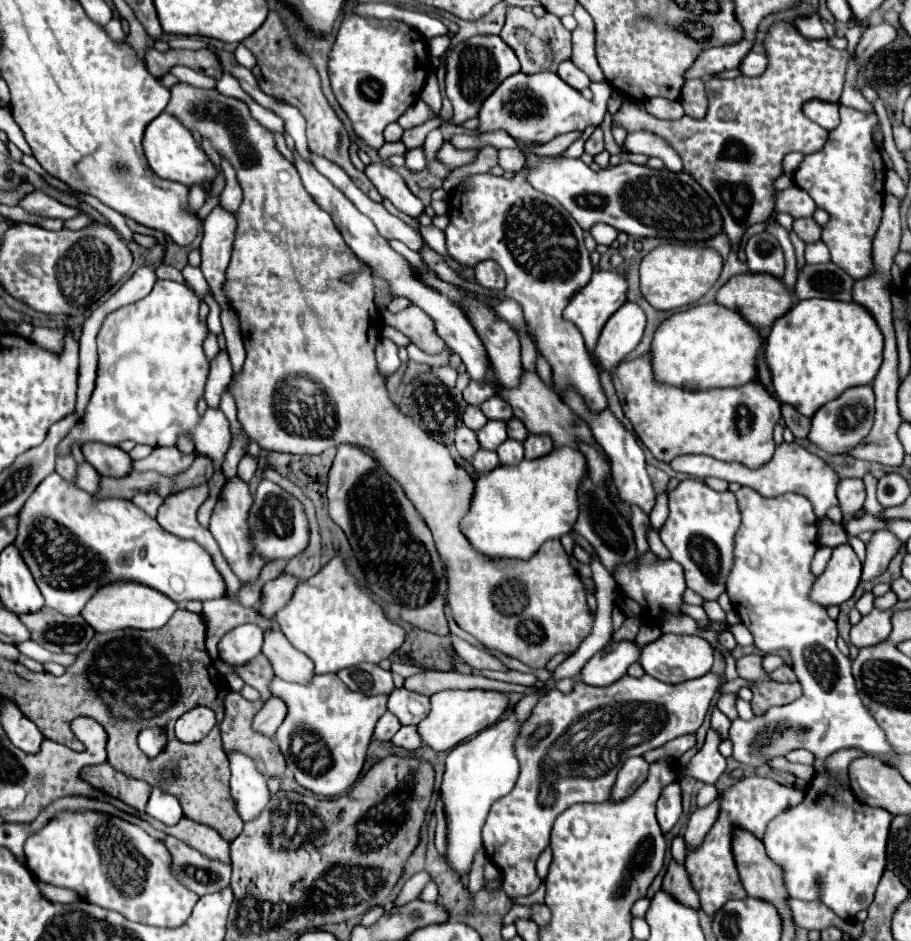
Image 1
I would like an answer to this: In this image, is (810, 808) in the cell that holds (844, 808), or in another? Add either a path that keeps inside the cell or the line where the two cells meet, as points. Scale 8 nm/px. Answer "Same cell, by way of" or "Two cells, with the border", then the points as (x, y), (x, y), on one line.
Same cell, by way of (827, 806)

